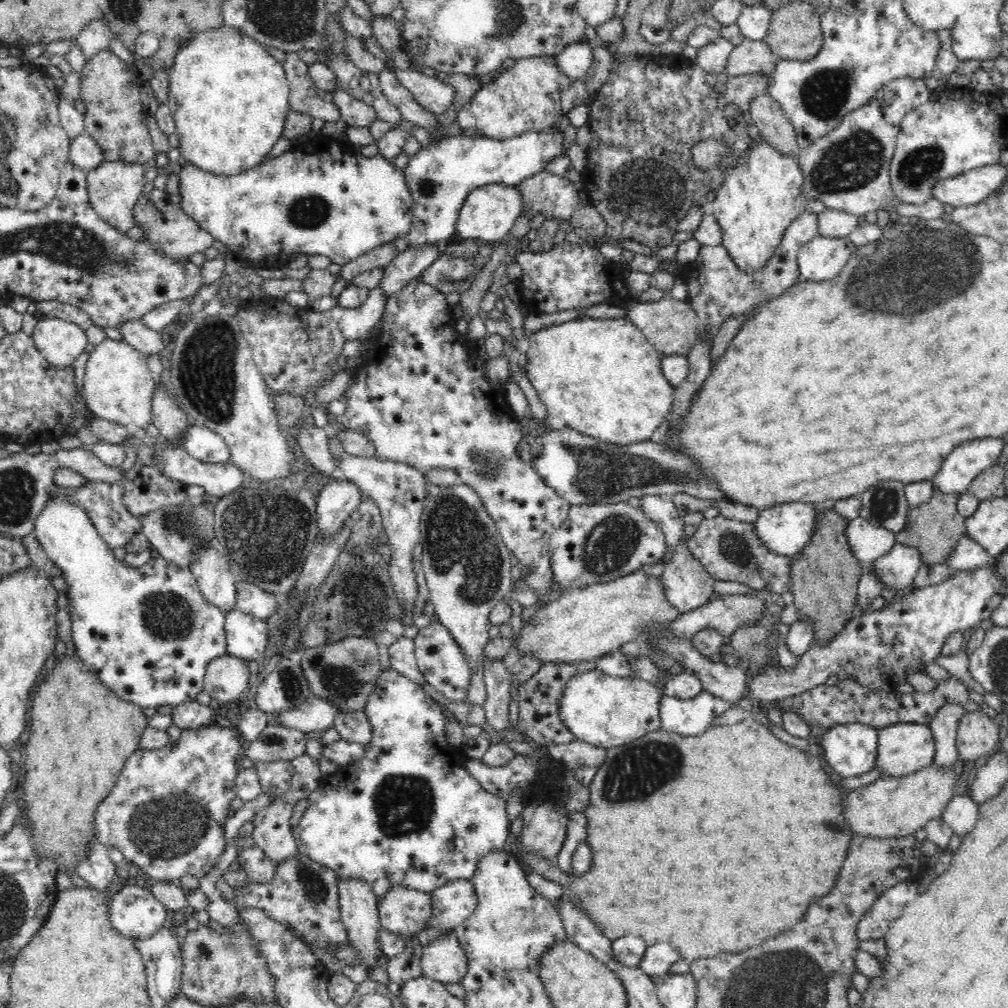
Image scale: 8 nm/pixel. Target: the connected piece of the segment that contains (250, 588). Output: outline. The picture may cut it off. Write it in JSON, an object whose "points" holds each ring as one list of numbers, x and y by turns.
{"points":[[237,580,236,590,236,607,241,611,264,621,276,612,277,599,272,593,244,580]]}

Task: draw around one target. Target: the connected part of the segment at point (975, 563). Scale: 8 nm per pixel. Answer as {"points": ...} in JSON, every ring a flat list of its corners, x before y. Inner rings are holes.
{"points":[[964,534,960,538,955,552,952,552,952,555,946,563,955,571,972,571,976,570,976,568,988,566,992,560,990,554,987,554,982,546]]}

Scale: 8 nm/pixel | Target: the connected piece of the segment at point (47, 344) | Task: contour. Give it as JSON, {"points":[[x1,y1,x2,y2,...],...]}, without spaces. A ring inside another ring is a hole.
{"points":[[59,318,39,320,33,330,32,340,53,370,71,366,84,350,90,349,86,330]]}

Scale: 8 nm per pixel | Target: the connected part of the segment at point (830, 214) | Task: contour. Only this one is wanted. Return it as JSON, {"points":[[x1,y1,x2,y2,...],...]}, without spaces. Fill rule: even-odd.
{"points":[[825,208,818,216,819,236,826,238,846,238,858,228,862,219,855,214]]}

